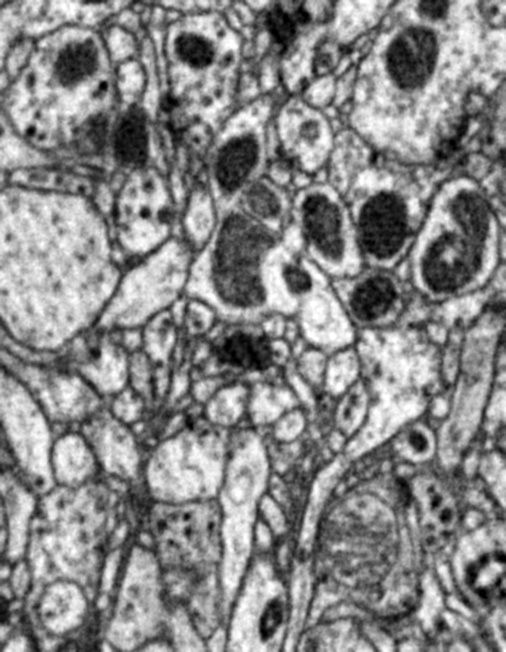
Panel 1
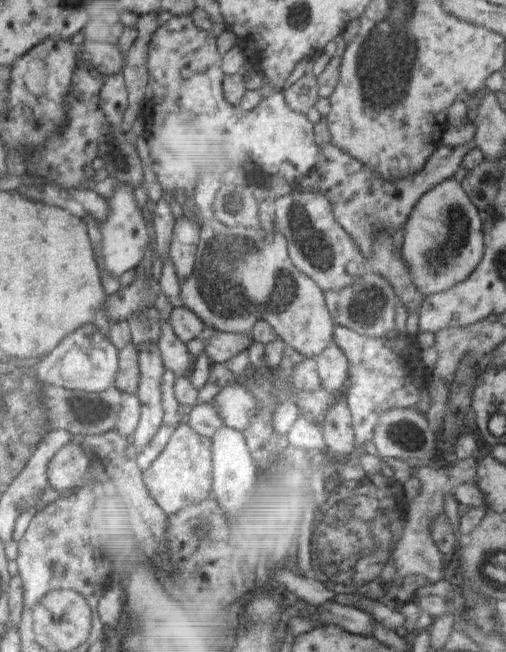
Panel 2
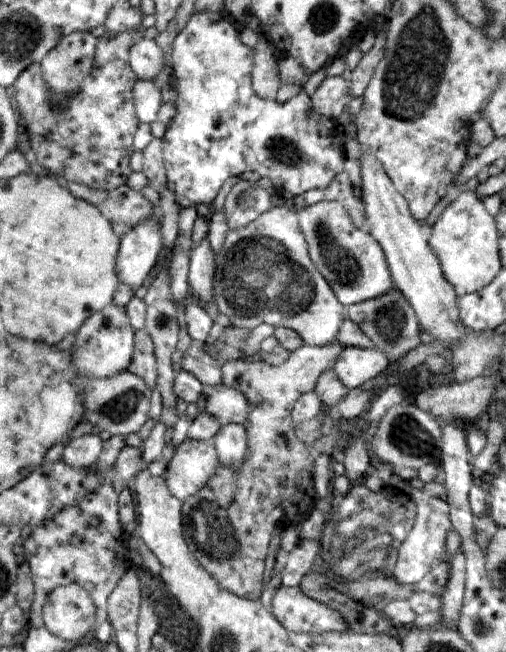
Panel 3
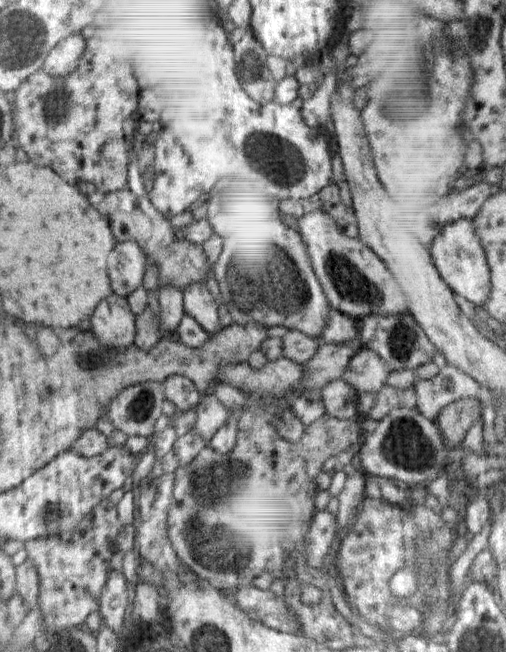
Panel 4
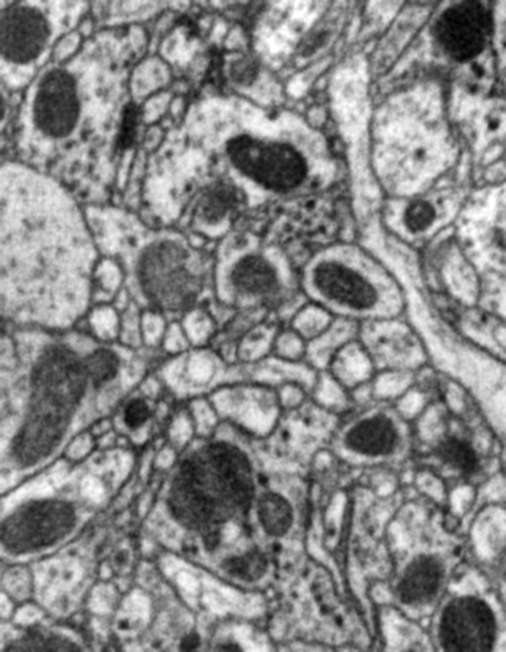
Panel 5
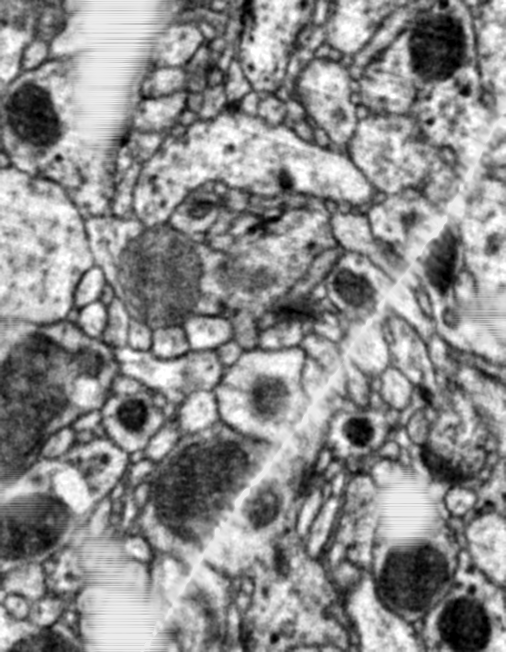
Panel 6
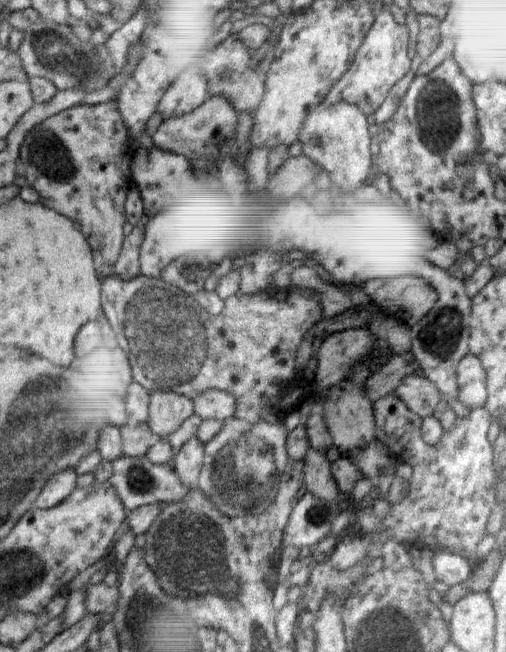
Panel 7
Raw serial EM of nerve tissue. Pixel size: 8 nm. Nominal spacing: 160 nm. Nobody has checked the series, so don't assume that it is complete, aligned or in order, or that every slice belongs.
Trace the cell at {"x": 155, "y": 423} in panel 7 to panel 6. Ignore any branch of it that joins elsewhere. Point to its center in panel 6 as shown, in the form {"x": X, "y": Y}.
{"x": 169, "y": 343}

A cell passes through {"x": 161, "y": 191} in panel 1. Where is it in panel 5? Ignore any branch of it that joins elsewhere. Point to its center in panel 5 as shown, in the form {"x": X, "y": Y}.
{"x": 108, "y": 280}

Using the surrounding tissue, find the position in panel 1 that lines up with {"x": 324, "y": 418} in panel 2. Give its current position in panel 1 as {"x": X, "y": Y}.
{"x": 329, "y": 418}

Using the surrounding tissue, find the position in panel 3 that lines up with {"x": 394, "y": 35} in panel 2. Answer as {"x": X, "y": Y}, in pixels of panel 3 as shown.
{"x": 426, "y": 38}

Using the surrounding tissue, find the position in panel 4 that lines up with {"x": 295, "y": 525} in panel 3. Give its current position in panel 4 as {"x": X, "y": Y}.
{"x": 293, "y": 530}

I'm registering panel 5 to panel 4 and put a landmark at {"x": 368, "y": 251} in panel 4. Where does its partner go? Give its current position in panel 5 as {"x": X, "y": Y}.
{"x": 361, "y": 246}

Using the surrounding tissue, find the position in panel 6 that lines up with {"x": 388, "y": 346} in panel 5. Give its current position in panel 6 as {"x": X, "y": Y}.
{"x": 399, "y": 341}

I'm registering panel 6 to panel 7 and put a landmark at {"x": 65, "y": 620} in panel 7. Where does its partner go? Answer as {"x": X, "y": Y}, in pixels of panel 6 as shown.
{"x": 72, "y": 564}

